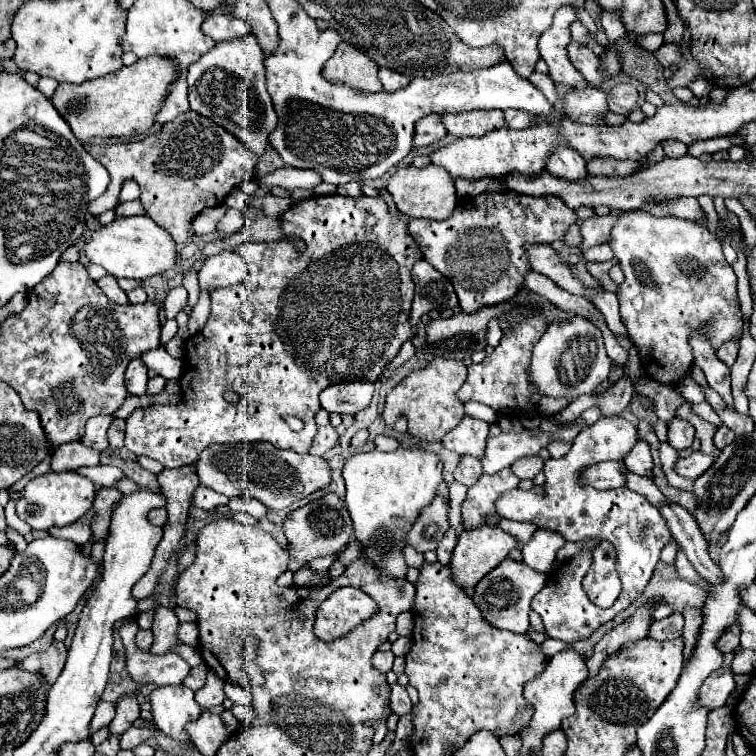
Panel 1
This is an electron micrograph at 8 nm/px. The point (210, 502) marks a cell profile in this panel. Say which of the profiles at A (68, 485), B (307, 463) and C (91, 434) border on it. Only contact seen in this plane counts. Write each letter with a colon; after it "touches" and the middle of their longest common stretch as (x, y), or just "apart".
A: apart
B: touches (214, 490)
C: apart

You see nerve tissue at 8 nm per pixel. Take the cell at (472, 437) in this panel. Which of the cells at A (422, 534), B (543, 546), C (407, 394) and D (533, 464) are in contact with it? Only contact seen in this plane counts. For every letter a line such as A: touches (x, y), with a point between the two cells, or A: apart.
A: apart
B: apart
C: touches (453, 427)
D: apart

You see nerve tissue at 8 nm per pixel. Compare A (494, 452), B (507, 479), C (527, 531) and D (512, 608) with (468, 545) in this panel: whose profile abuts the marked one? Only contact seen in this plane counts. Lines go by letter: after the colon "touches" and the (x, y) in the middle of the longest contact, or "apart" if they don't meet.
A: apart
B: touches (475, 527)
C: touches (510, 534)
D: touches (488, 572)

